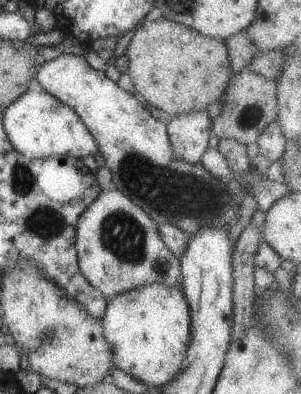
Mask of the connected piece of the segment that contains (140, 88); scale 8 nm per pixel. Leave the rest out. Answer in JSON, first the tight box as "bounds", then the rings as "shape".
{"bounds":[125,17,234,117],"shape":[[[165,17],[145,20],[139,25],[125,55],[136,96],[171,117],[205,110],[211,103],[222,100],[234,73],[224,40],[205,37]]]}

